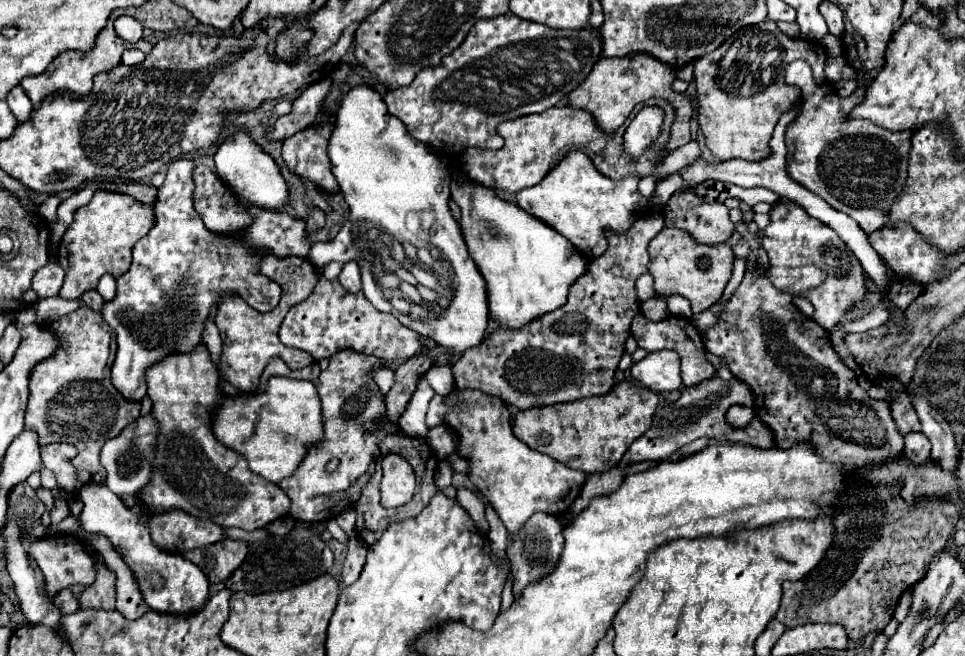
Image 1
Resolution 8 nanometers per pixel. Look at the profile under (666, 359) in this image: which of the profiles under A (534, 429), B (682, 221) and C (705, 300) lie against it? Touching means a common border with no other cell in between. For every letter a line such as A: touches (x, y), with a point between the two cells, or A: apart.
A: touches (642, 385)
B: apart
C: apart

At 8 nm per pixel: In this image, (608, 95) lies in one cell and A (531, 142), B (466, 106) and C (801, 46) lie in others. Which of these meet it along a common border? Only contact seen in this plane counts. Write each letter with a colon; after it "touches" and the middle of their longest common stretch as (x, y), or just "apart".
A: touches (594, 118)
B: touches (585, 78)
C: touches (695, 107)

